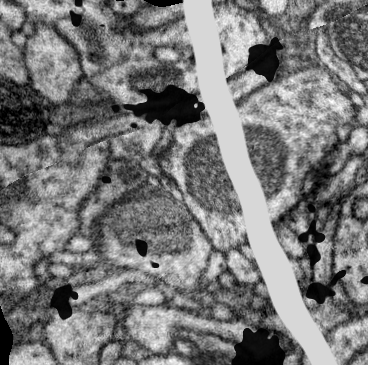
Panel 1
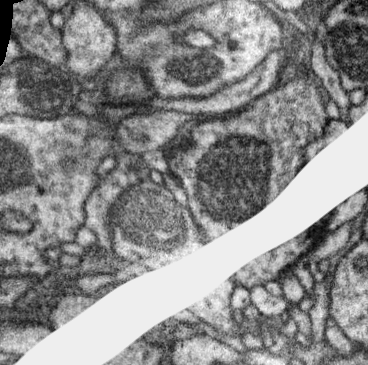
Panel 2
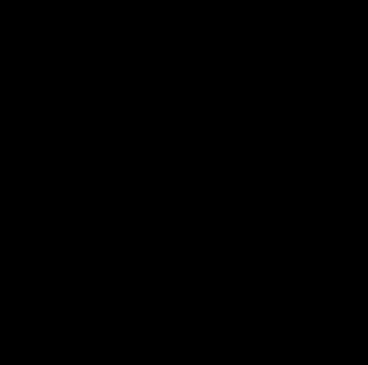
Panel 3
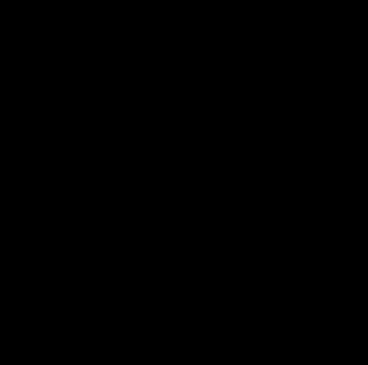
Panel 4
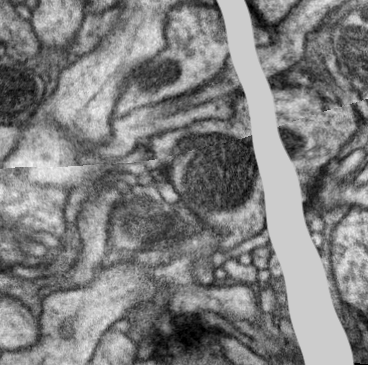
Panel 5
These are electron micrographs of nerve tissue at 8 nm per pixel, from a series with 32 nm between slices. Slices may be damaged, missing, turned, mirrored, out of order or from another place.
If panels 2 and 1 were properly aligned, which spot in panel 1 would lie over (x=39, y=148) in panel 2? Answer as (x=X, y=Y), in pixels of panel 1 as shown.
(x=10, y=175)

